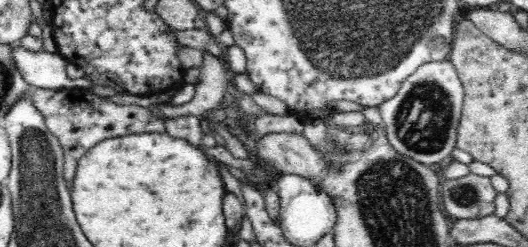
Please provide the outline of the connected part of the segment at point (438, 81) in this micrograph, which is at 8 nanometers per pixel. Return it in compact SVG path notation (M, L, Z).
M450 60L421 65L404 80L396 97L380 104L379 112L390 144L404 156L435 168L456 148L465 93Z

